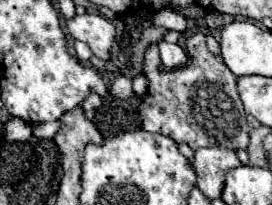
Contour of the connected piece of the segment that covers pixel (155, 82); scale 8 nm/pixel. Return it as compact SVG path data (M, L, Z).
M196 33L186 43L188 63L166 69L160 61L158 45L150 45L144 55L142 73L148 79L148 91L140 101L142 129L150 133L168 135L176 143L186 143L194 151L198 147L224 147L244 149L248 147L246 111L236 91L236 75L224 65L220 57L214 57L206 47L206 35Z

